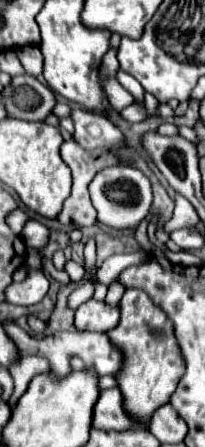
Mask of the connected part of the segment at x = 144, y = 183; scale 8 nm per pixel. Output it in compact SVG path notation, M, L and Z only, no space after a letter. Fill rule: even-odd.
M111 166L111 168L103 168L101 172L97 172L97 176L91 180L89 184L89 194L91 194L91 202L93 208L97 210L97 220L123 230L123 228L135 228L149 212L151 206L151 184L147 180L147 176L131 166Z

